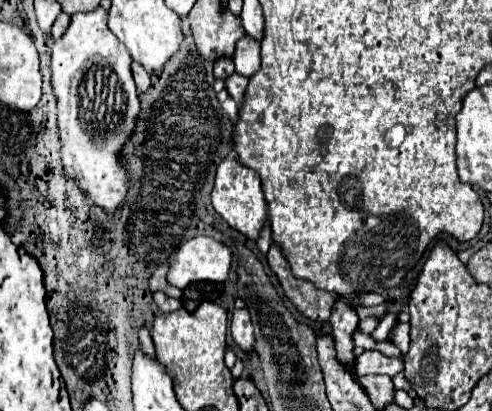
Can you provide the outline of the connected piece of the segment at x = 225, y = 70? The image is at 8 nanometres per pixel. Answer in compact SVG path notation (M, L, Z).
M220 58L220 62L214 64L214 78L226 80L234 72L234 62L230 58Z

